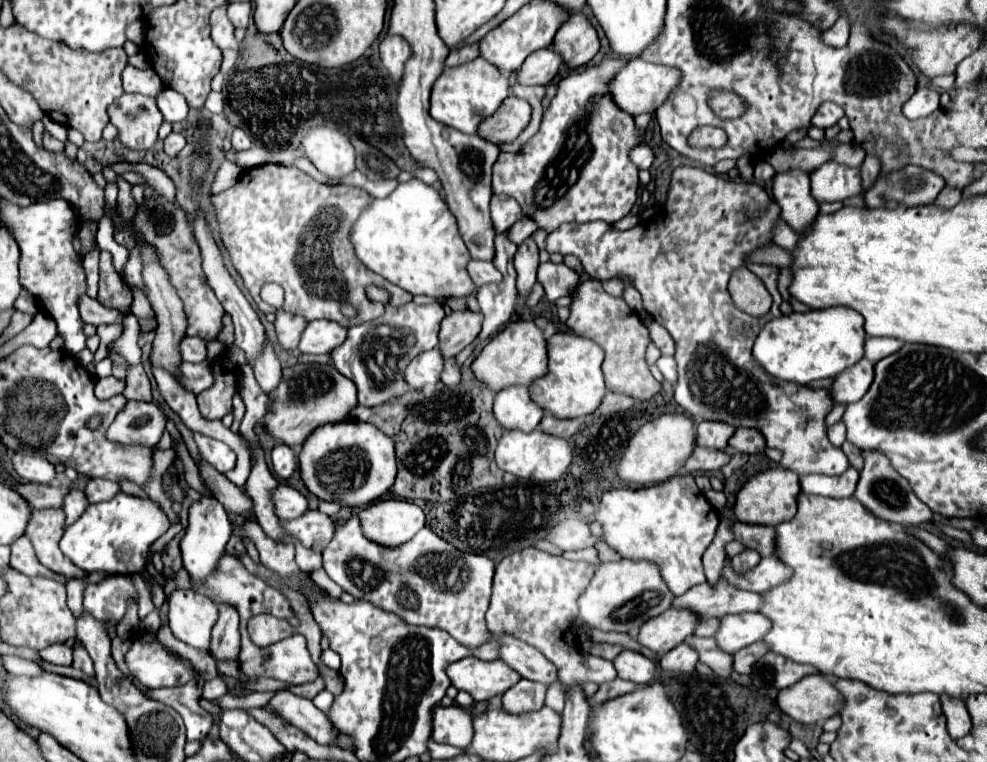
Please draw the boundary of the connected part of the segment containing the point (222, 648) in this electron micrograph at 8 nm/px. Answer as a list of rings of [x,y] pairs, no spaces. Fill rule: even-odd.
[[[219,605],[219,621],[211,633],[209,653],[217,661],[239,661],[239,615],[233,605]]]

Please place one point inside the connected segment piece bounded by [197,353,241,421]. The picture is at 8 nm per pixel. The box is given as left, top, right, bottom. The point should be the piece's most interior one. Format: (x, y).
(214, 403)

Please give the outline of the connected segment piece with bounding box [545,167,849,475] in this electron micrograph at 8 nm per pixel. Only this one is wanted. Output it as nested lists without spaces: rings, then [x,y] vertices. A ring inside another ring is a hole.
[[[679,167],[673,171],[673,181],[669,187],[669,197],[663,209],[653,215],[651,219],[639,223],[629,231],[617,231],[605,221],[591,221],[587,225],[567,223],[561,225],[555,233],[547,235],[545,249],[547,253],[561,253],[561,255],[575,255],[589,277],[607,281],[615,279],[617,275],[631,279],[633,287],[643,295],[645,309],[659,321],[675,341],[675,361],[679,379],[675,383],[675,401],[697,421],[721,421],[727,425],[751,427],[763,433],[767,439],[767,447],[775,447],[783,451],[781,467],[789,467],[791,471],[803,473],[823,473],[823,475],[843,475],[849,469],[849,461],[845,453],[831,445],[827,439],[825,415],[831,411],[833,401],[829,391],[825,389],[807,389],[801,385],[785,387],[783,383],[767,379],[761,383],[749,365],[751,361],[751,347],[759,335],[759,331],[775,317],[781,317],[779,305],[781,295],[777,291],[777,267],[769,265],[755,265],[745,263],[745,255],[765,243],[771,241],[771,229],[779,219],[779,205],[757,185],[757,183],[735,183],[713,175],[713,171],[699,169],[699,167]],[[749,267],[767,287],[773,297],[773,305],[769,313],[763,317],[753,317],[741,311],[727,289],[729,279],[735,269]]]

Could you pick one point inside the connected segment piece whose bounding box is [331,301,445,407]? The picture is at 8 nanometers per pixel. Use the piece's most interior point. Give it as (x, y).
(374, 356)

